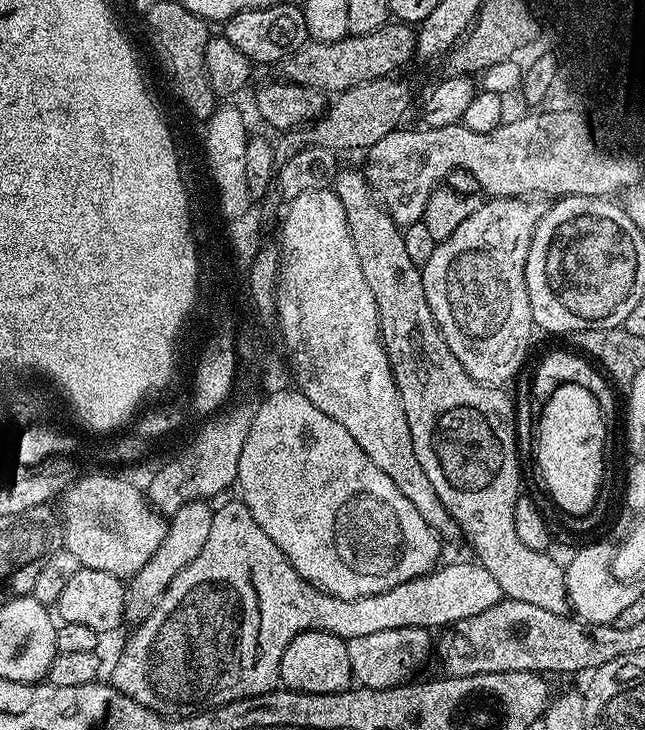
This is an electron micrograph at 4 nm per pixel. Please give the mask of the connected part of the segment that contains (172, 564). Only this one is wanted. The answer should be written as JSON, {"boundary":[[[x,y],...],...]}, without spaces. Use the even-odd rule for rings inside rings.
{"boundary":[[[191,500],[186,502],[177,512],[171,513],[167,521],[168,533],[162,542],[162,546],[152,555],[150,562],[142,566],[126,584],[126,599],[124,601],[124,611],[127,619],[132,622],[139,622],[152,611],[152,608],[160,600],[165,590],[174,582],[176,575],[198,554],[202,554],[202,546],[206,546],[206,538],[210,538],[210,522],[214,511],[213,505],[208,500]]]}

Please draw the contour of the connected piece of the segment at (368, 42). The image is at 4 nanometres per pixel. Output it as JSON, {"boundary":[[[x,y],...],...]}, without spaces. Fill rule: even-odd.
{"boundary":[[[390,20],[378,30],[362,36],[351,34],[338,42],[309,41],[294,54],[281,61],[281,75],[291,83],[317,89],[325,94],[337,94],[368,81],[389,77],[402,67],[416,50],[415,29],[408,23]]]}

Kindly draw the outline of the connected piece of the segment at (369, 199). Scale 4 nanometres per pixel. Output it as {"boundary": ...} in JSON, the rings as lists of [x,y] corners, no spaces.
{"boundary":[[[341,167],[334,177],[334,190],[342,202],[342,210],[346,210],[350,238],[354,238],[354,251],[358,253],[358,266],[362,266],[362,274],[374,294],[374,302],[378,304],[380,337],[384,343],[386,358],[392,367],[394,382],[398,386],[418,466],[422,466],[423,473],[430,480],[430,486],[434,486],[434,494],[438,494],[442,506],[446,506],[446,510],[459,526],[463,539],[468,539],[468,544],[476,555],[473,557],[486,570],[490,570],[491,576],[498,581],[501,597],[530,602],[534,606],[542,606],[542,610],[567,613],[570,601],[562,564],[548,552],[530,550],[530,546],[526,546],[526,542],[518,538],[518,530],[514,526],[514,506],[522,495],[522,460],[516,447],[513,397],[509,393],[507,396],[503,387],[483,384],[470,378],[462,362],[454,358],[450,346],[446,346],[434,322],[430,302],[426,302],[426,286],[421,265],[415,264],[410,258],[402,228],[392,220],[387,209],[377,199],[365,173],[359,167]]]}

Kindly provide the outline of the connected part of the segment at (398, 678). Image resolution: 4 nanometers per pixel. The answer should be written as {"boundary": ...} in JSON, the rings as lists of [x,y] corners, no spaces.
{"boundary":[[[402,626],[398,630],[377,630],[375,634],[362,634],[362,638],[349,640],[348,653],[353,681],[362,688],[397,688],[399,684],[411,681],[412,671],[422,667],[432,652],[432,636],[429,629]]]}

